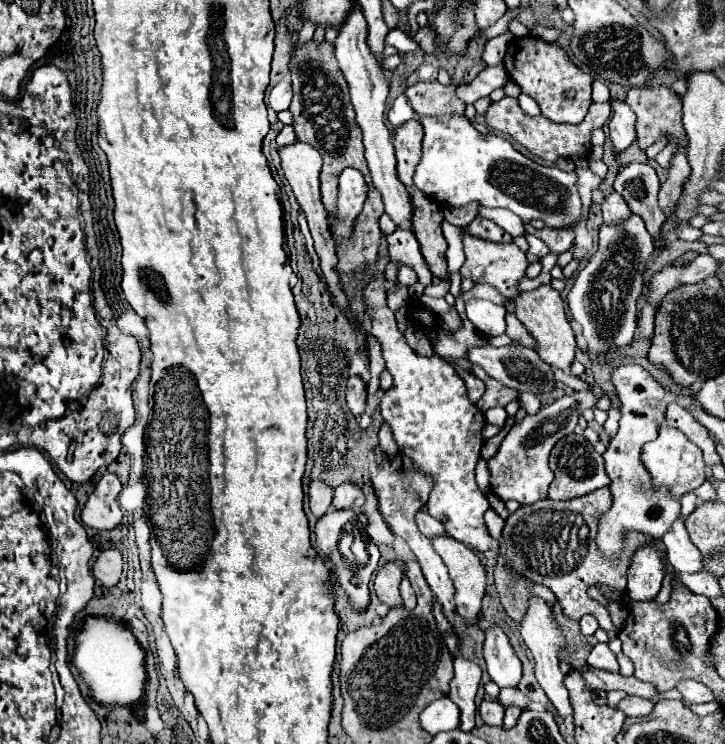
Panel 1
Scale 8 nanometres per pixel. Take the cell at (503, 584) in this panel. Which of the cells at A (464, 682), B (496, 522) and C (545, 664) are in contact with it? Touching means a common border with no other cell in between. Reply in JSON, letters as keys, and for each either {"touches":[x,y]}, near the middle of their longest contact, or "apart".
{"A":"apart","B":"apart","C":{"touches":[528,605]}}

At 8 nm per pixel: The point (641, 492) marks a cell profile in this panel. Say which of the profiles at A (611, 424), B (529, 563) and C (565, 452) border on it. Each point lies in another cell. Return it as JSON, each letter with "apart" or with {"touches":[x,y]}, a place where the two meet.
{"A":{"touches":[619,421]},"B":{"touches":[597,532]},"C":{"touches":[605,470]}}

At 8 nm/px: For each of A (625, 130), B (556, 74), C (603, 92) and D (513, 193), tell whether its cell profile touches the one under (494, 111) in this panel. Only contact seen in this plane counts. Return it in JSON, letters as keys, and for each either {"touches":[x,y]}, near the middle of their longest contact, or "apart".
{"A":{"touches":[610,114]},"B":{"touches":[565,122]},"C":{"touches":[600,101]},"D":{"touches":[538,160]}}

